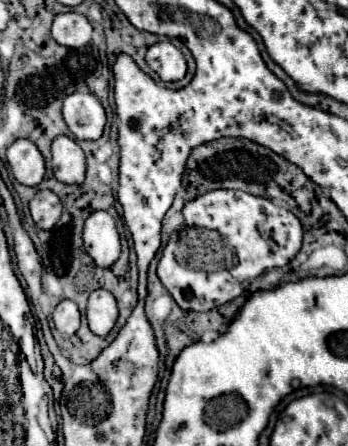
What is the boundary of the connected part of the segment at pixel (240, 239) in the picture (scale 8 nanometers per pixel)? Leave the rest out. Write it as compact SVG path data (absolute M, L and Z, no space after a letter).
M217 189L199 195L197 199L185 203L183 217L183 229L175 235L175 243L165 245L157 265L157 277L181 309L209 311L239 297L247 289L245 283L259 277L265 269L287 265L289 259L295 257L295 253L301 249L303 241L303 227L290 210L273 205L271 199L255 197L245 191L241 193L233 189Z

